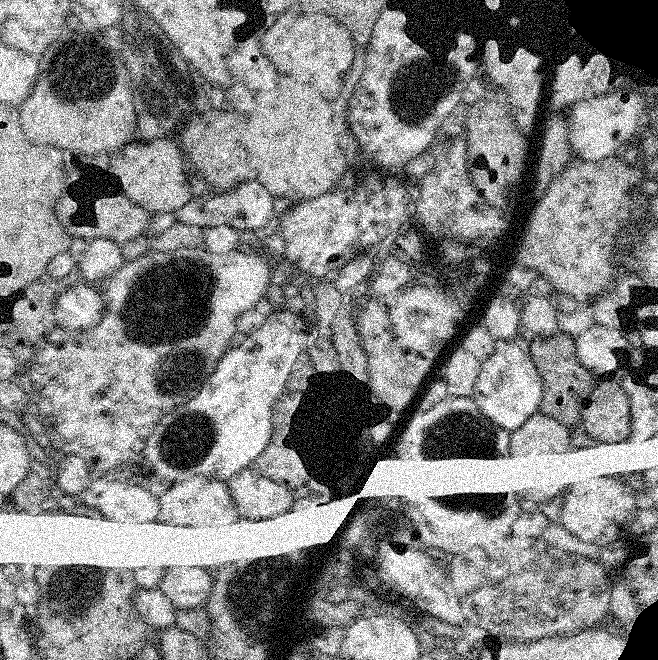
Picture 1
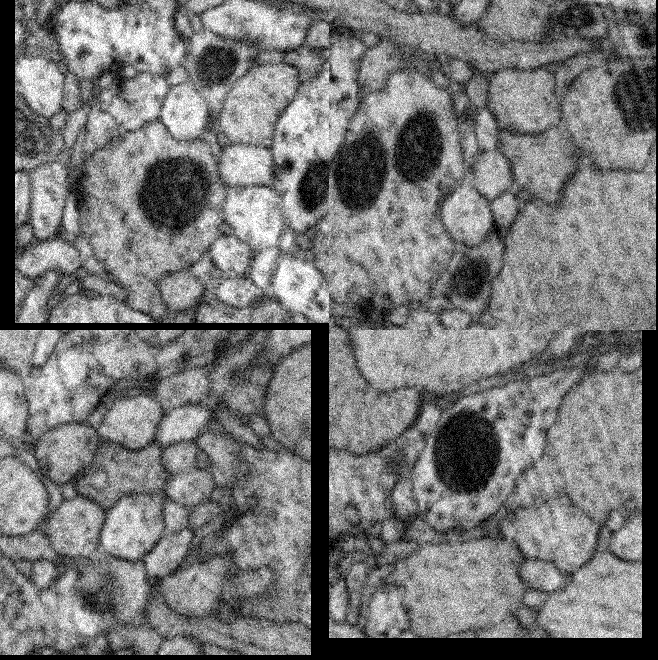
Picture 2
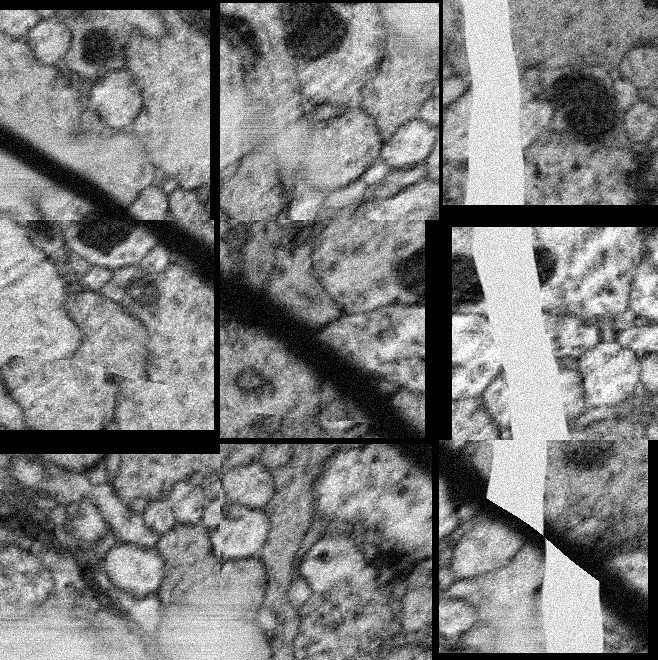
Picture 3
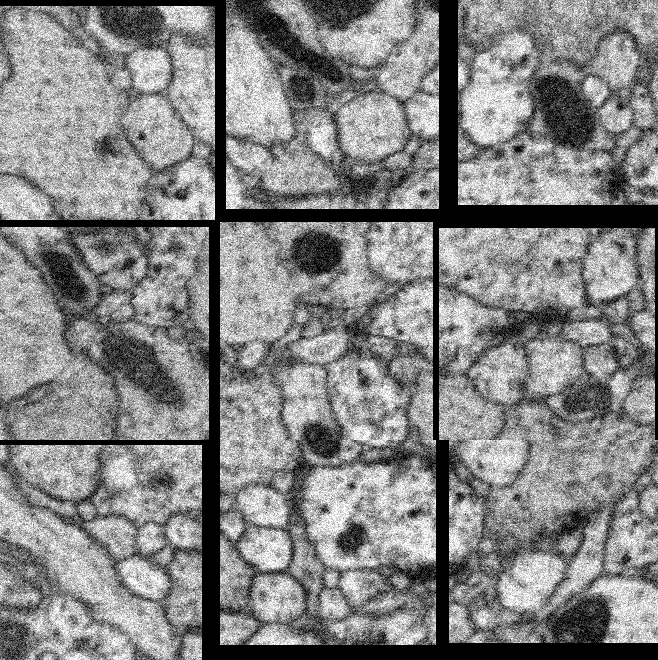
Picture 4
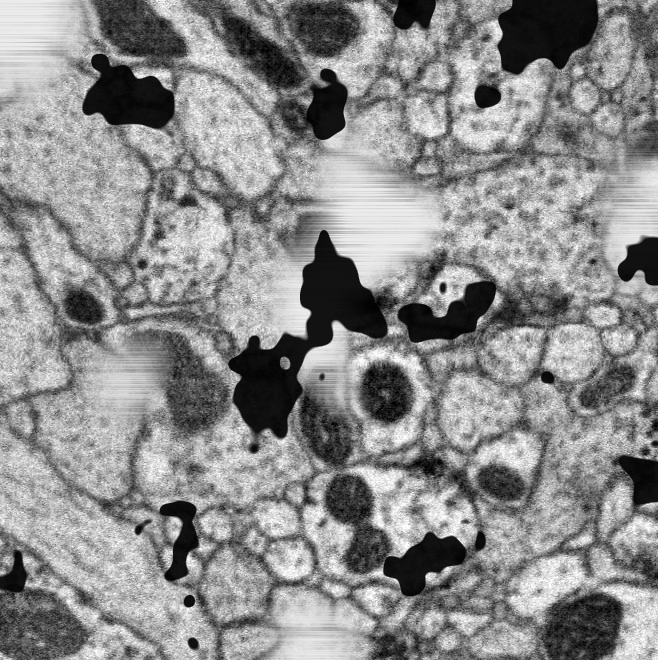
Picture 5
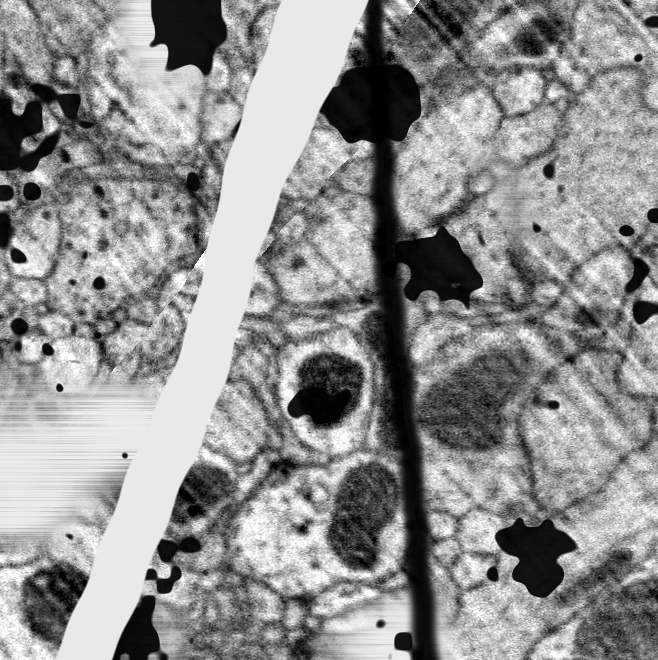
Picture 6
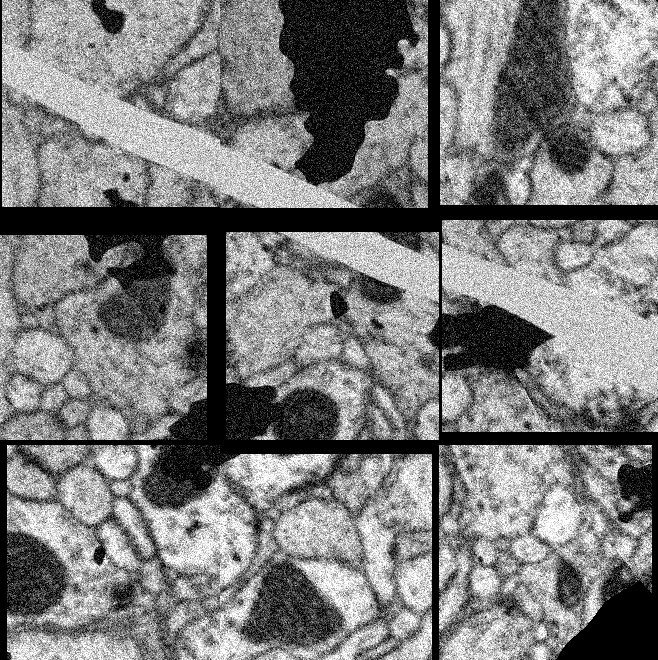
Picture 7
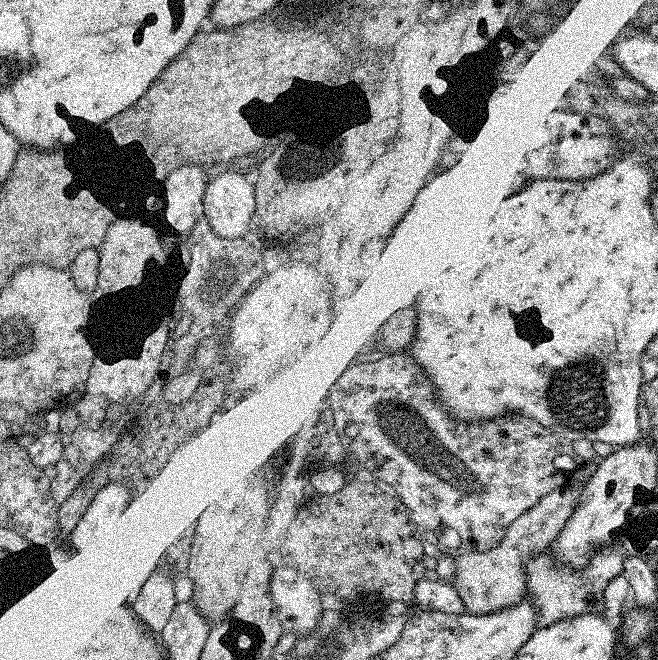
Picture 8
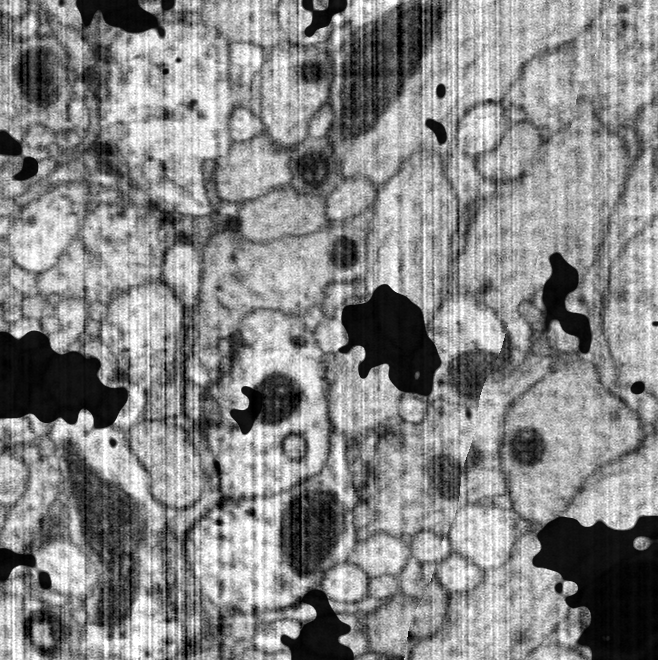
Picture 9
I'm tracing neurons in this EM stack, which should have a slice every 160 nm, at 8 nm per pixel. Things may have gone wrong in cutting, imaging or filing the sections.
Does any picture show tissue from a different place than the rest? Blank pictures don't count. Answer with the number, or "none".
8

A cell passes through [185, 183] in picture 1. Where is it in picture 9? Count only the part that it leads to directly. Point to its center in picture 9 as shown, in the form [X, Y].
[254, 168]

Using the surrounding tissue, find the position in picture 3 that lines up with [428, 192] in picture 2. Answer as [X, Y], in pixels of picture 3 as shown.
[453, 181]

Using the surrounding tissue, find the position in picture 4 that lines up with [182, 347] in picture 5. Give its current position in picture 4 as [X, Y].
[158, 364]

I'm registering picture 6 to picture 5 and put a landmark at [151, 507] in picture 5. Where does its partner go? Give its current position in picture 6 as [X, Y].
[514, 504]

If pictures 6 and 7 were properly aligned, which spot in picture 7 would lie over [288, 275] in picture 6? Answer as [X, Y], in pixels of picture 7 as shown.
[420, 381]

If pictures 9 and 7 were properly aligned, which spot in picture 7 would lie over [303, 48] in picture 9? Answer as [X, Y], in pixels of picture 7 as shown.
[587, 158]

